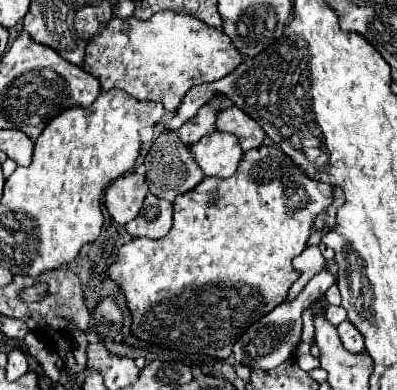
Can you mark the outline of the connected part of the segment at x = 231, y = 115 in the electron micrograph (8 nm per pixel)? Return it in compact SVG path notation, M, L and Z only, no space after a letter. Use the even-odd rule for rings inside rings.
M236 105L218 111L218 121L216 121L216 131L222 133L232 133L238 137L240 145L244 151L256 149L264 143L264 131L256 121L252 121L246 113L236 109Z

